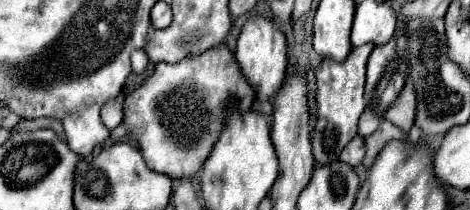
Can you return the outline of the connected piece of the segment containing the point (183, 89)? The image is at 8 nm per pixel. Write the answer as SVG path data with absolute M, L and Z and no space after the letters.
M220 43L216 47L210 47L208 51L204 51L202 55L192 55L182 59L180 63L168 65L156 65L152 77L148 77L136 91L132 91L126 97L124 103L124 123L130 127L130 135L132 139L138 141L140 151L148 163L148 167L156 173L164 173L170 177L192 177L204 163L204 157L208 157L208 151L212 149L212 143L216 141L216 135L220 135L220 127L222 127L222 109L220 105L224 105L228 99L244 99L240 105L240 109L250 109L256 93L254 89L248 85L248 81L244 79L232 51L228 49L228 45Z

